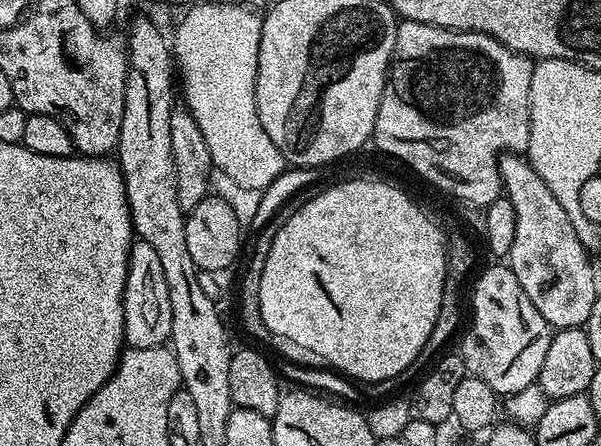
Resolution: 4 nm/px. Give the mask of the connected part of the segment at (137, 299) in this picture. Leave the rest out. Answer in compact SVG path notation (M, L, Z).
M135 241L131 244L131 257L127 262L127 280L123 294L123 316L125 317L123 338L127 347L162 347L170 340L173 313L169 309L169 285L165 285L161 257L157 257L157 252L142 241Z

